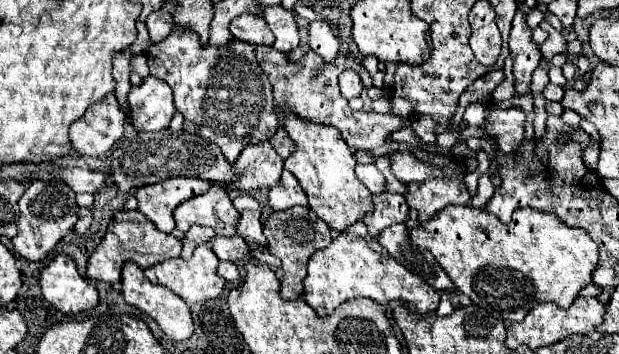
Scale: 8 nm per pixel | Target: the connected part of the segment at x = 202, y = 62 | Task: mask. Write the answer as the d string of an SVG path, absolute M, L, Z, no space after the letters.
M172 30L172 34L152 44L152 48L146 54L150 74L154 78L164 80L168 86L172 86L174 92L174 104L176 110L184 116L184 130L192 134L200 134L200 138L206 138L208 142L216 144L224 158L228 162L234 162L238 154L252 142L266 142L276 132L276 114L272 110L272 86L268 84L266 74L260 70L260 64L254 56L254 46L244 44L240 40L232 40L226 46L200 46L198 34L190 30Z

